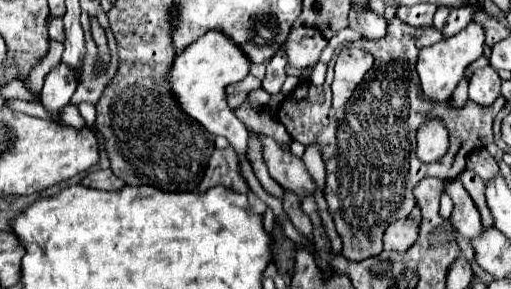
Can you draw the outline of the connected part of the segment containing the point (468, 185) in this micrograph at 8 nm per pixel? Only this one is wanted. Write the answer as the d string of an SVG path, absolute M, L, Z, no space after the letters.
M464 169L464 171L458 175L458 179L460 179L460 183L464 185L464 189L470 193L470 197L474 199L474 203L476 203L476 207L478 207L478 211L480 211L482 223L484 223L484 225L492 225L492 221L490 221L490 211L488 211L488 207L486 207L486 197L484 197L484 191L486 191L484 183L478 181L476 177L472 177L472 171L468 171L468 169Z

